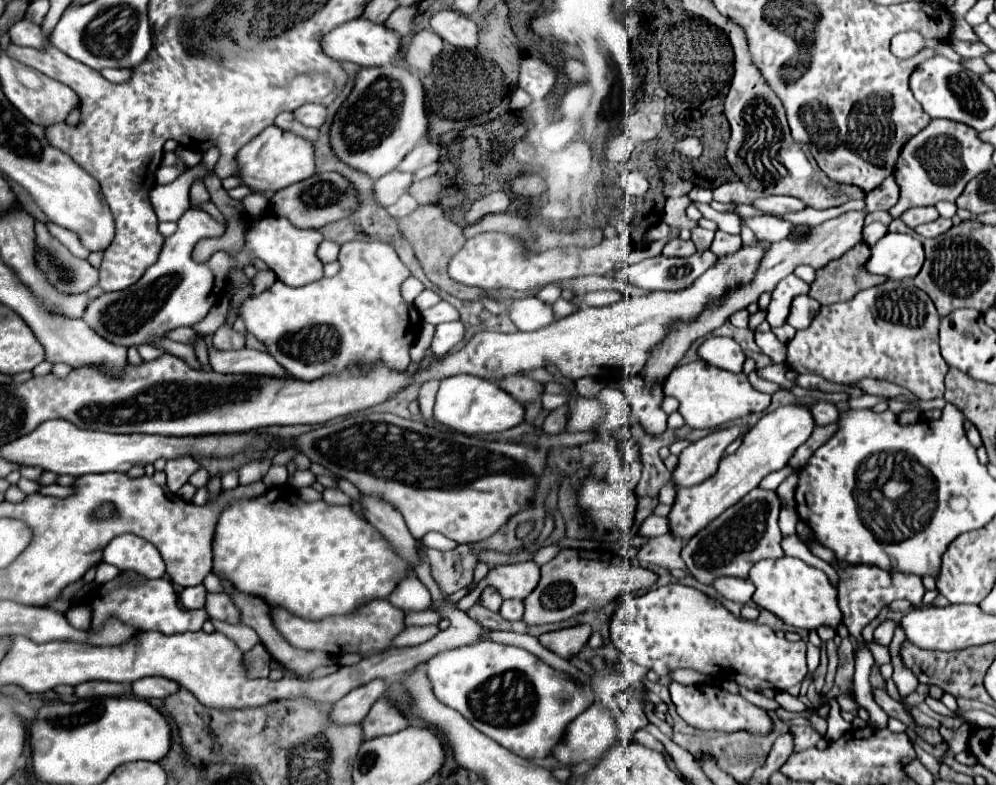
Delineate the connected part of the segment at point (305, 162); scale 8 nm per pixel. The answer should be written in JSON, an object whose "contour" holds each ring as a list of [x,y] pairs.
{"contour":[[[270,125],[238,151],[236,163],[242,185],[254,191],[280,191],[314,175],[314,147],[308,139]]]}

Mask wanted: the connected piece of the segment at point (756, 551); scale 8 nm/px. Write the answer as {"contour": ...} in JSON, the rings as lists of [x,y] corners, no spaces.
{"contour":[[[762,487],[752,489],[740,503],[732,505],[726,513],[718,515],[706,529],[696,533],[684,547],[682,559],[692,577],[700,583],[714,583],[718,577],[740,577],[746,579],[750,567],[766,557],[782,557],[784,551],[780,547],[782,535],[778,529],[778,513],[782,505],[776,491],[768,491]]]}

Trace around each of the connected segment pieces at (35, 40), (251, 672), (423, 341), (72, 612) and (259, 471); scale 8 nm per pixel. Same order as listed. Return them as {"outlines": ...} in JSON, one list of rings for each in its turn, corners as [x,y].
{"outlines":[[[[26,17],[12,23],[8,29],[8,35],[12,37],[14,45],[22,45],[22,47],[42,47],[44,45],[40,25],[36,25],[34,21],[30,21]]],[[[262,643],[254,645],[250,651],[244,653],[244,667],[246,667],[246,675],[250,679],[256,677],[268,677],[270,673],[270,655],[266,651],[266,647]]],[[[424,323],[422,325],[419,336],[414,345],[412,345],[412,351],[410,351],[414,363],[420,363],[422,361],[422,356],[425,355],[426,349],[430,347],[435,331],[435,326],[431,324]]],[[[76,605],[66,611],[66,619],[76,627],[76,629],[88,629],[92,623],[92,609],[88,605]]],[[[252,461],[248,465],[244,465],[238,475],[240,475],[240,485],[250,485],[256,481],[262,481],[262,477],[268,473],[270,469],[270,461]]]]}

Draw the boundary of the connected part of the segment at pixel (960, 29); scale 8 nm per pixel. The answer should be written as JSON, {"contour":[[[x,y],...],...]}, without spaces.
{"contour":[[[958,19],[958,21],[952,23],[950,35],[952,35],[954,39],[960,39],[960,41],[972,41],[972,43],[974,43],[974,41],[980,41],[978,35],[974,33],[974,29],[972,29],[964,19]]]}

